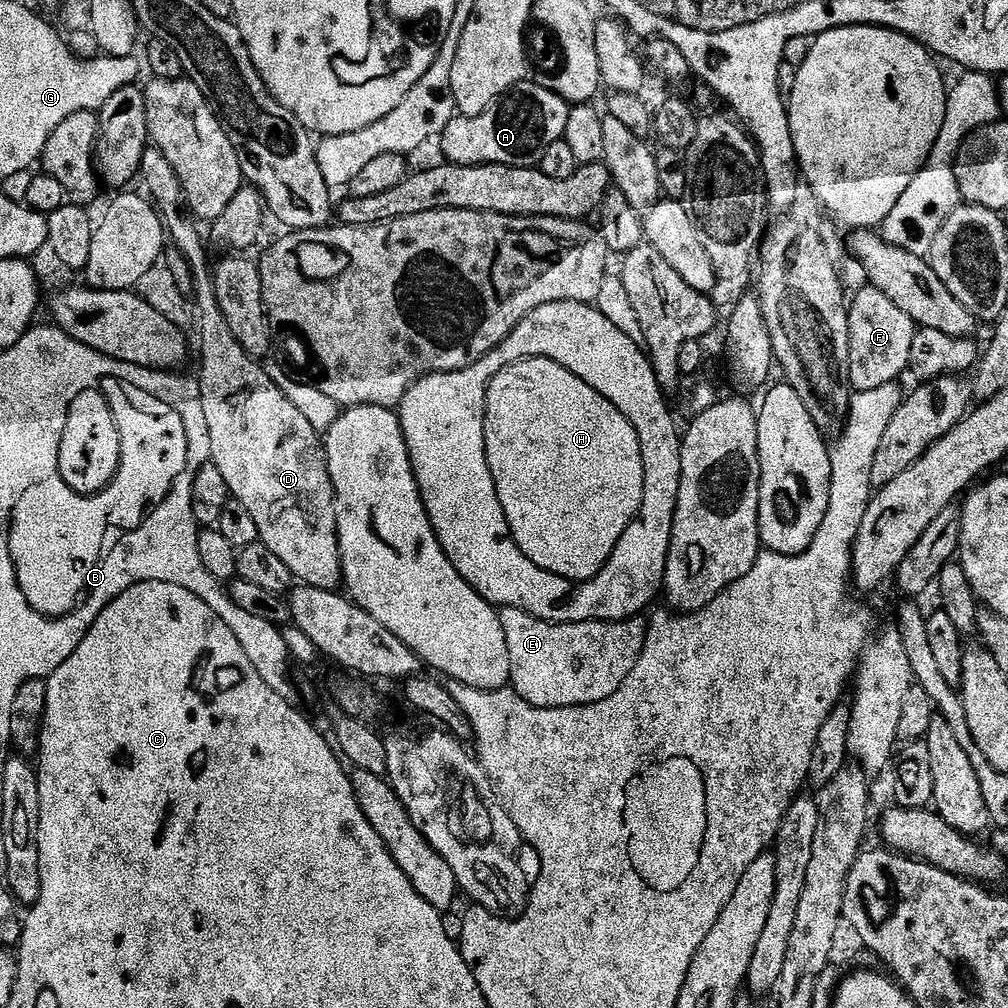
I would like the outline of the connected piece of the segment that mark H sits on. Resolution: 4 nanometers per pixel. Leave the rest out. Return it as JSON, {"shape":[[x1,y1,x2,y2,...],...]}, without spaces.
{"shape":[[536,356,504,368,488,384,484,449,514,542,542,570,563,580,593,580,644,501,644,456,631,422,566,366]]}

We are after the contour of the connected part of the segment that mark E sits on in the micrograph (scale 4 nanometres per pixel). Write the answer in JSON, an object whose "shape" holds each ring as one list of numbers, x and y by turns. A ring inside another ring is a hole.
{"shape":[[501,608,499,614,510,658,510,687,527,704,533,704,536,708,581,708,584,704,597,704,610,698,610,694,614,694,614,690,626,682,630,670,634,670,648,633,647,623,640,618,615,622,591,620,577,624,551,624,517,608]]}

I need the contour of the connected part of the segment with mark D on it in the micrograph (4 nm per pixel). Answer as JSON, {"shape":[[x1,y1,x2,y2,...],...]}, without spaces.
{"shape":[[152,146,143,154,140,169,141,175,143,178,144,176,146,178,146,186,150,190,150,192,148,192,149,197,161,214,169,239,175,246,175,249,179,250,183,257,187,259,189,266,192,268,192,276,195,280,194,297,196,296,196,308,200,311,200,376,198,375,198,383,200,386,200,397,202,398,202,414,206,414,206,430,210,434,210,463,216,466,219,473,225,478,231,499,240,502,242,506,246,508,246,513,254,518,254,523,257,526,259,543,266,545,275,557,280,558,282,562,286,564,287,569,290,570,290,574,299,581,300,584,309,584,315,588,329,588,331,590,339,589,342,584,342,573,340,570,340,543,336,537,336,505,334,503,336,495,334,494,332,483,330,482,328,460,324,456,321,433,316,432,314,426,310,426,306,414,302,410,298,410,298,406,294,406,294,402,290,402,286,398,286,394,282,394,282,390,278,390,278,386,273,382,271,375,269,375,267,371,263,372,263,370,256,365,259,363,257,363,253,357,249,356,244,347,242,347,242,345,234,338,232,331,222,314,222,310,216,301,216,285,213,277,210,275,210,264,208,268,208,254,202,236,196,228,198,226,195,219,186,209,180,180,177,178,177,175,174,174,170,162,167,162,165,156]]}

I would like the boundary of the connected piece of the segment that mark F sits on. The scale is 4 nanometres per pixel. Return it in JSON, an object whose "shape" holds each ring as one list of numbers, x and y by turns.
{"shape":[[864,286,864,289,857,294,856,297,851,297,850,307,848,308,848,362,846,365,846,380,849,385,857,392,865,392,866,390,878,390,878,386,886,386,887,384,895,384,901,378,900,375,908,372,908,363,910,362,911,347,914,346,915,336,918,333,918,325,915,320,911,320,909,316,902,310,898,310,898,306,894,306,892,302,884,294,879,292,877,288]]}

